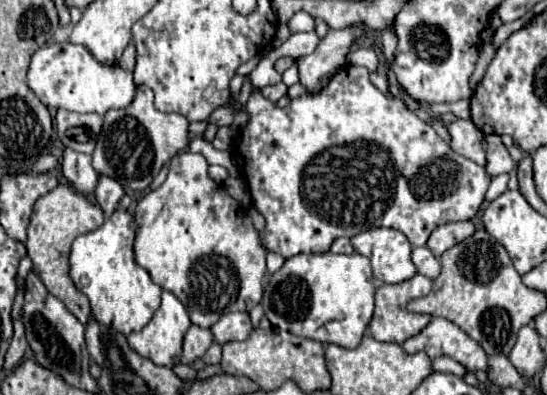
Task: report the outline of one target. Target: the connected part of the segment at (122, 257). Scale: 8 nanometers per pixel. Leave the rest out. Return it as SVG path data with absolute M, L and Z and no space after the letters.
M117 209L111 217L105 219L101 227L79 235L73 241L69 257L71 279L75 281L79 291L89 297L93 317L103 325L111 325L123 335L141 331L151 321L155 309L161 303L161 287L155 285L149 273L135 263L135 233L137 223L133 215L125 209Z

